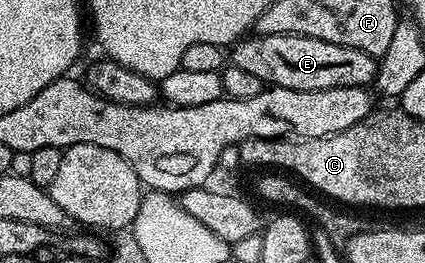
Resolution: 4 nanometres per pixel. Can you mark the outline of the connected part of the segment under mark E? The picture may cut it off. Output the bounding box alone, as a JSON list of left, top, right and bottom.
[229,33,376,91]

